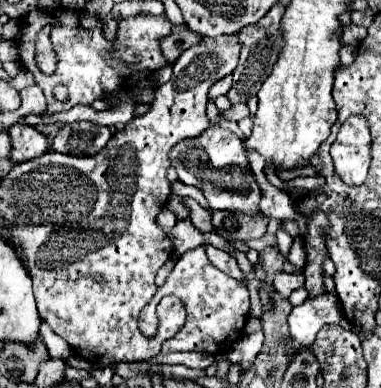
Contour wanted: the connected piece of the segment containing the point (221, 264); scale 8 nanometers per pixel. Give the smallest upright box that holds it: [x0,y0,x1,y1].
[205,245,247,283]

